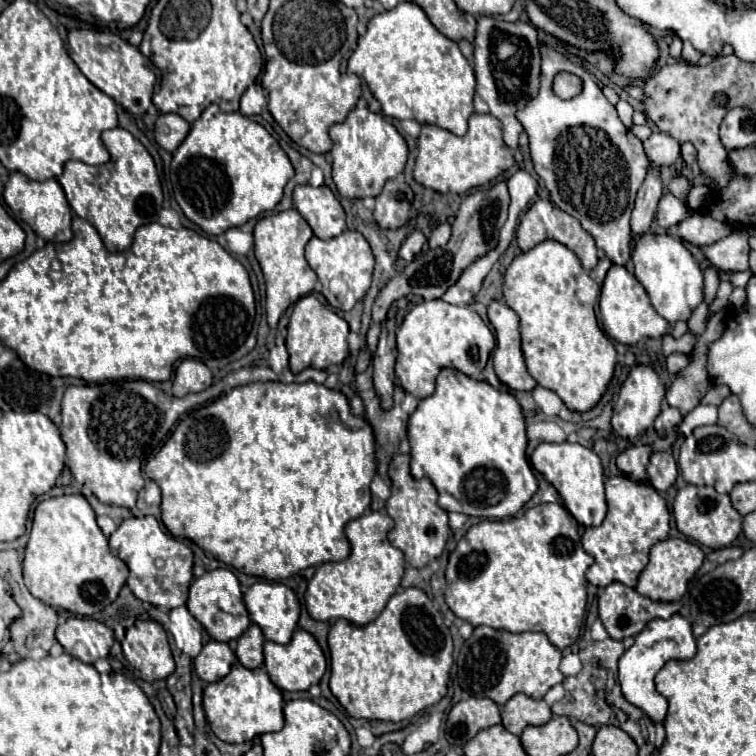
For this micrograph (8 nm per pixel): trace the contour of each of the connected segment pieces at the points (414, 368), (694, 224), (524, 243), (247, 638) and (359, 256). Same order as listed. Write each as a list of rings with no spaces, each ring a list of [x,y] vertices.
[[[427,300],[407,312],[397,332],[397,366],[395,374],[405,392],[427,398],[435,392],[435,378],[441,368],[457,368],[467,376],[477,376],[495,348],[495,336],[481,316],[467,306],[453,306],[443,300]]]
[[[693,214],[693,216],[687,216],[683,222],[679,222],[673,228],[673,232],[681,240],[687,240],[699,248],[705,248],[725,238],[729,234],[729,226],[723,222],[711,220],[709,214]]]
[[[537,200],[537,202],[525,212],[525,216],[521,218],[515,236],[517,236],[519,248],[521,248],[523,252],[531,250],[533,246],[537,246],[537,244],[543,242],[543,240],[555,240],[555,242],[561,242],[563,246],[567,246],[571,252],[575,252],[587,272],[591,272],[591,270],[595,268],[595,264],[597,264],[597,246],[595,246],[593,236],[581,228],[581,224],[579,224],[577,218],[573,218],[573,216],[565,214],[563,210],[559,210],[551,200]]]
[[[251,624],[247,628],[247,632],[243,632],[239,636],[235,654],[237,654],[239,662],[245,668],[253,670],[253,668],[263,666],[263,662],[265,662],[265,658],[263,658],[263,642],[265,642],[265,638],[263,638],[263,632],[261,632],[261,628],[257,624]]]
[[[345,230],[331,240],[319,240],[317,236],[313,236],[305,248],[305,258],[307,258],[309,266],[315,270],[315,274],[319,276],[319,282],[323,286],[321,294],[327,298],[327,302],[333,308],[347,312],[367,294],[375,258],[373,258],[369,242],[363,238],[363,234],[359,234],[355,230]]]

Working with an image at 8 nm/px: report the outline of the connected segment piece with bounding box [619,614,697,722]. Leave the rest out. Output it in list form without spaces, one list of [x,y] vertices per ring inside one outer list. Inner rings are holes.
[[[675,614],[669,620],[651,620],[651,624],[647,624],[647,628],[635,636],[635,644],[619,658],[619,684],[623,696],[641,708],[651,718],[651,722],[663,722],[667,716],[667,700],[655,690],[653,678],[669,660],[691,660],[695,652],[697,648],[691,624],[681,614]]]

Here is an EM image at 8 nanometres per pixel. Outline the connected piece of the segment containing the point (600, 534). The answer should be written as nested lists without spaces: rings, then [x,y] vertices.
[[[613,476],[605,480],[605,494],[609,504],[607,518],[601,526],[586,527],[581,537],[585,552],[595,558],[595,564],[587,570],[587,580],[599,588],[611,582],[635,588],[639,574],[649,562],[651,546],[669,536],[671,514],[665,500],[647,482],[637,482],[627,476]]]

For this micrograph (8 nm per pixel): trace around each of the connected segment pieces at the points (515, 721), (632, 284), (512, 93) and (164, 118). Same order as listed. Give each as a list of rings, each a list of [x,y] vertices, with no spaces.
[[[515,694],[501,708],[503,726],[515,736],[521,736],[525,726],[541,726],[541,724],[549,722],[551,716],[553,716],[553,712],[545,704],[545,700],[535,700],[525,694]]]
[[[613,264],[607,272],[607,278],[603,282],[603,290],[601,290],[601,322],[603,322],[603,330],[607,336],[611,336],[613,340],[625,344],[625,346],[633,346],[637,344],[641,338],[661,338],[665,334],[669,334],[669,322],[663,320],[655,308],[649,302],[647,292],[643,290],[641,282],[625,268],[625,266],[617,266]]]
[[[477,16],[473,38],[473,70],[477,76],[477,94],[487,102],[489,114],[503,126],[505,144],[515,150],[519,132],[523,126],[515,118],[515,112],[535,96],[539,90],[539,40],[535,26],[527,22],[501,22],[491,16]]]
[[[161,114],[155,122],[155,140],[167,152],[175,152],[175,148],[185,140],[189,128],[191,126],[179,114]]]

